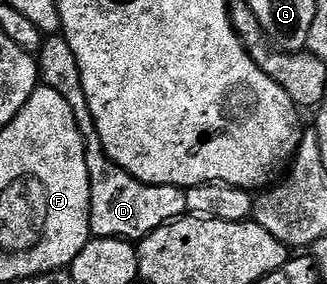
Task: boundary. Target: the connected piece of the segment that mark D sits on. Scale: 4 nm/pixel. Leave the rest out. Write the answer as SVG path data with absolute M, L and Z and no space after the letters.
M62 34L48 35L37 54L37 63L42 87L57 90L57 94L61 94L65 102L69 102L73 109L73 118L77 118L77 130L81 130L83 135L91 187L92 237L138 242L153 230L180 219L187 212L187 193L184 189L146 184L108 160L91 117L85 90L81 86L81 70L77 70L77 58L73 58L73 50L67 39Z

